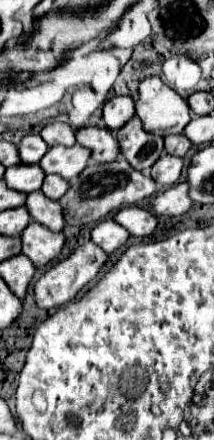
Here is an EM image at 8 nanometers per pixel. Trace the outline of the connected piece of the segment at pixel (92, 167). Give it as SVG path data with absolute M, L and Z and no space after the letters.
M115 160L109 164L89 164L77 178L71 180L67 194L59 198L59 204L63 208L67 224L83 226L93 224L123 206L133 206L143 198L151 198L155 192L157 184L151 176L133 170L125 160Z

